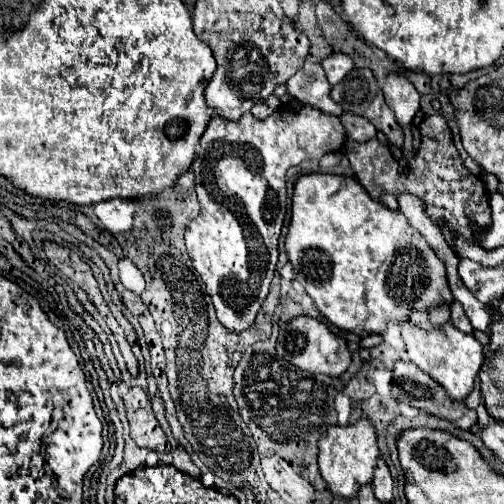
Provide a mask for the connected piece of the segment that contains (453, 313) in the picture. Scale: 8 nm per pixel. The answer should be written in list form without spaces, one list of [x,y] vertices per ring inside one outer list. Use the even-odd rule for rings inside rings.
[[[454,302],[450,306],[450,322],[452,322],[452,326],[456,326],[464,334],[472,334],[472,330],[474,330],[472,324],[470,324],[470,320],[464,314],[464,308],[462,308],[460,302]]]

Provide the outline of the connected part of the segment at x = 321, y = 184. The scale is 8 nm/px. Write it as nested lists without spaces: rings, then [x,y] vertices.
[[[304,174],[298,178],[296,186],[294,186],[294,196],[292,196],[292,218],[290,218],[290,226],[288,226],[288,236],[286,236],[286,252],[288,252],[288,260],[294,268],[296,280],[300,284],[304,284],[306,294],[314,300],[314,304],[318,306],[318,310],[338,328],[348,330],[348,332],[364,332],[364,334],[384,334],[388,328],[388,322],[408,322],[412,308],[420,308],[420,310],[430,310],[434,306],[450,306],[454,302],[454,296],[450,292],[448,286],[448,278],[446,278],[446,266],[444,262],[436,256],[436,252],[430,248],[430,244],[426,242],[426,238],[414,230],[406,216],[400,210],[390,210],[388,206],[372,200],[368,196],[368,192],[354,180],[348,176],[330,176],[330,174]]]

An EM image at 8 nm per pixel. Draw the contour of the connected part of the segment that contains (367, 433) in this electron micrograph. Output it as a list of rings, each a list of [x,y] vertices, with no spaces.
[[[358,420],[356,424],[346,428],[330,426],[326,436],[320,438],[318,448],[320,448],[318,468],[334,496],[354,498],[364,484],[372,482],[372,474],[378,460],[378,446],[376,446],[376,434],[370,420]]]

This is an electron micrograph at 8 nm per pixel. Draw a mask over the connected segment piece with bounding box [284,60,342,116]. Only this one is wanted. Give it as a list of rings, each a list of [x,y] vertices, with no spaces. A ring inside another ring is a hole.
[[[306,60],[304,68],[300,68],[290,80],[286,80],[286,90],[298,102],[318,108],[326,114],[340,116],[342,108],[332,102],[330,98],[330,84],[324,76],[324,70],[314,60]]]

